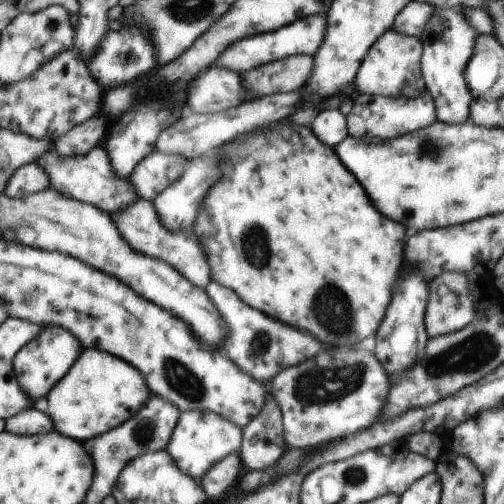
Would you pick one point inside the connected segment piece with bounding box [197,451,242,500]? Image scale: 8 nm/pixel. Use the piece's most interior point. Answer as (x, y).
(221, 476)

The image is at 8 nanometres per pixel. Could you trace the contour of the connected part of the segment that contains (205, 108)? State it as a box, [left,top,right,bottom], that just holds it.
[188,68,244,114]

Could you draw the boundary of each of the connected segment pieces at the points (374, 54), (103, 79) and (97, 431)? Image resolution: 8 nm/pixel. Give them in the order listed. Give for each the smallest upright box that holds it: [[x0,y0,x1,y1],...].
[[354,28,425,97],[88,28,156,88],[47,348,152,440]]

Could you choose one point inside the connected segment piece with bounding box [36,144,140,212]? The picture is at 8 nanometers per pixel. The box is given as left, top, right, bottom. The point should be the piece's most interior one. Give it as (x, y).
(89, 177)

